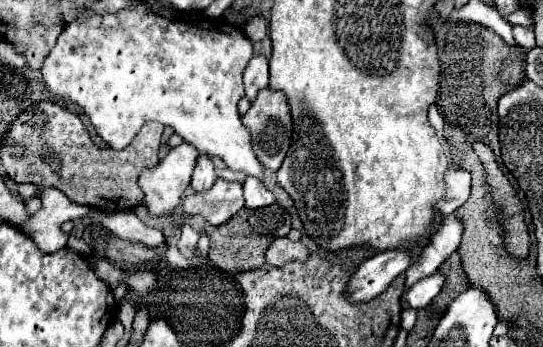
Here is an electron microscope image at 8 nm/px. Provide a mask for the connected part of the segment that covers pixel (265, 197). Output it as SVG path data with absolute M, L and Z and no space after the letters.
M247 177L243 183L243 195L245 195L245 207L247 209L259 209L275 203L275 195L255 177Z

